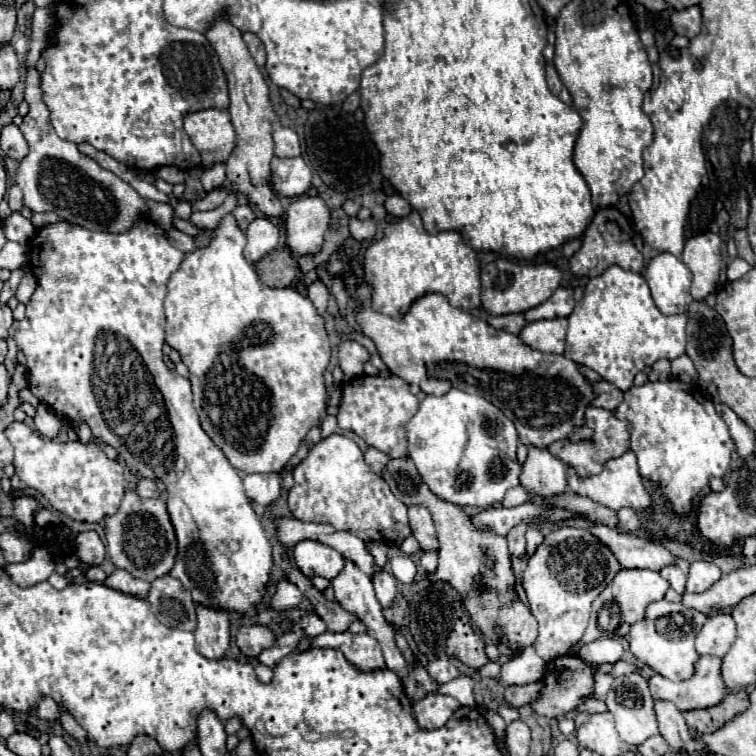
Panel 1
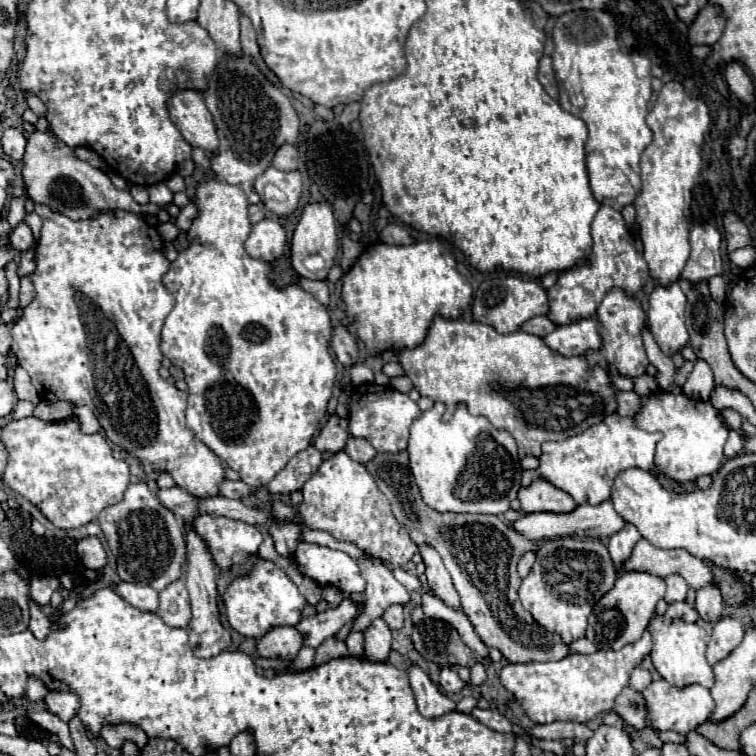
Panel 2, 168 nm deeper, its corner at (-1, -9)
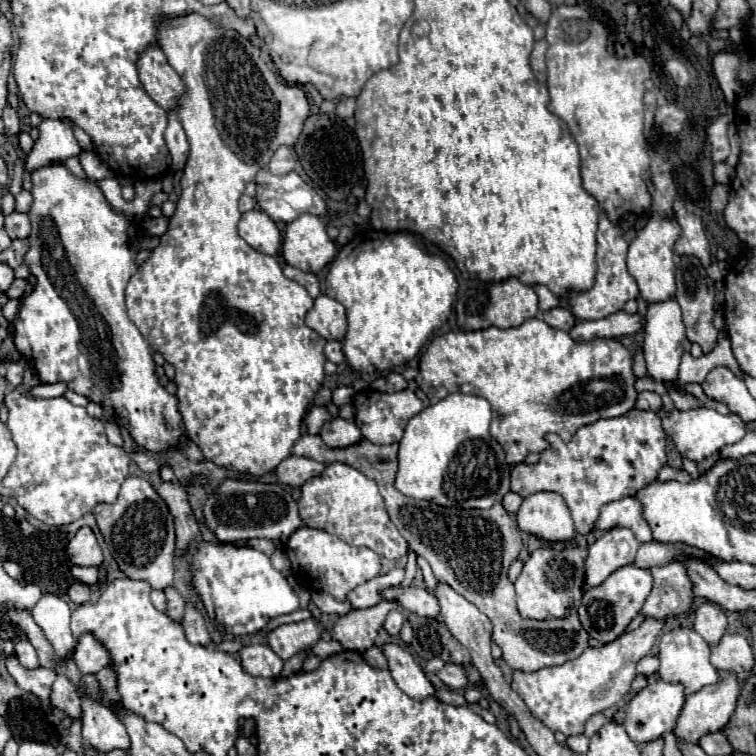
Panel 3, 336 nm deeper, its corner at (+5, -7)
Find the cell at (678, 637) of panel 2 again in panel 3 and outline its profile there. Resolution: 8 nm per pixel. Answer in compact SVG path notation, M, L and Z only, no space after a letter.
M674 628L660 638L660 668L658 674L664 682L680 682L684 694L694 694L708 684L718 684L718 670L710 664L710 646L704 638L690 628Z

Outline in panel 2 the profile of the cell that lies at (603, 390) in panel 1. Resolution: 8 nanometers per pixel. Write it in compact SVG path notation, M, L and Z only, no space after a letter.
M618 392L618 414L634 416L640 410L640 396L636 392Z

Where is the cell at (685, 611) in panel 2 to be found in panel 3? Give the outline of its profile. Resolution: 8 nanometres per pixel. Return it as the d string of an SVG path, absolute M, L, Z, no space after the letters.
M648 618L634 632L626 632L600 648L588 648L580 658L568 660L562 666L542 668L532 674L516 670L512 676L512 690L526 702L532 716L550 730L558 730L564 736L582 734L584 724L592 714L604 712L624 698L636 676L638 660L652 650L664 626L664 620Z

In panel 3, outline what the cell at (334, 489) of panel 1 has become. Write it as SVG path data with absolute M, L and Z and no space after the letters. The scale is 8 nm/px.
M328 464L322 474L308 480L302 486L298 512L306 526L326 530L350 546L366 546L392 560L398 560L408 552L408 542L392 524L376 482L348 464Z

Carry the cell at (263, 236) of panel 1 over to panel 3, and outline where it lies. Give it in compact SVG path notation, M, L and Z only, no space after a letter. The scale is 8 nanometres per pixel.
M250 210L244 212L240 222L238 222L238 234L258 252L268 254L268 256L276 256L280 250L280 230L276 228L276 224L268 218L266 212L262 210Z

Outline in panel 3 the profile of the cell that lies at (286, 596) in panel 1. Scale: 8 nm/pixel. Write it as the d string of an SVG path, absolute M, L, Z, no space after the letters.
M198 542L198 550L190 558L192 562L192 584L198 592L210 620L216 620L224 626L224 630L232 636L250 636L260 632L272 618L290 614L298 610L298 596L288 586L286 578L270 564L270 558L260 550L250 546L234 546L234 544L220 544L220 542Z

